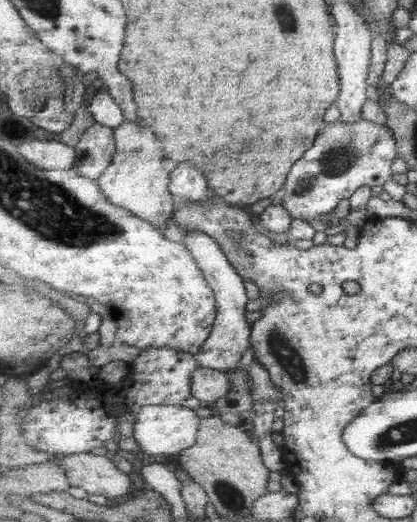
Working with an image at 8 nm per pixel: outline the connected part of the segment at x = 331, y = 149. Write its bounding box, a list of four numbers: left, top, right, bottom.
[281,119,399,219]

